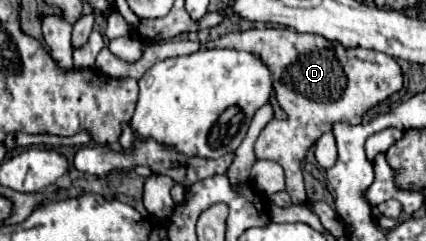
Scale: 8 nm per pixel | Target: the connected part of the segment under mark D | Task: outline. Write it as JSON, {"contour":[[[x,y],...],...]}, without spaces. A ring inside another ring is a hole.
{"contour":[[[268,27],[268,29],[250,29],[242,33],[228,33],[218,39],[196,43],[196,41],[166,41],[154,43],[144,49],[142,57],[134,63],[118,59],[110,49],[102,49],[96,55],[96,67],[112,79],[132,77],[140,79],[152,65],[178,55],[190,55],[204,49],[238,49],[248,51],[258,57],[272,75],[274,99],[286,113],[286,119],[272,119],[260,131],[254,143],[256,159],[270,159],[282,165],[286,173],[286,193],[294,205],[306,203],[306,191],[302,181],[302,161],[322,133],[332,131],[334,123],[346,121],[352,125],[360,123],[360,117],[402,89],[402,69],[384,53],[372,49],[346,49],[336,41],[324,41],[322,35],[298,33],[290,27]]]}

